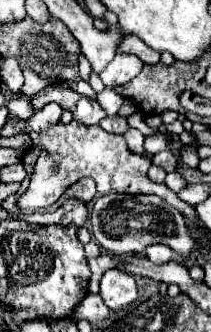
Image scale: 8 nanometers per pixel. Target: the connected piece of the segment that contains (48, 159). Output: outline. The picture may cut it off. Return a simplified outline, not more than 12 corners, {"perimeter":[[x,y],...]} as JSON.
{"perimeter":[[99,125],[29,129],[43,151],[23,209],[55,203],[81,177],[97,193],[151,193],[189,225],[195,205],[147,177],[151,157]]}

